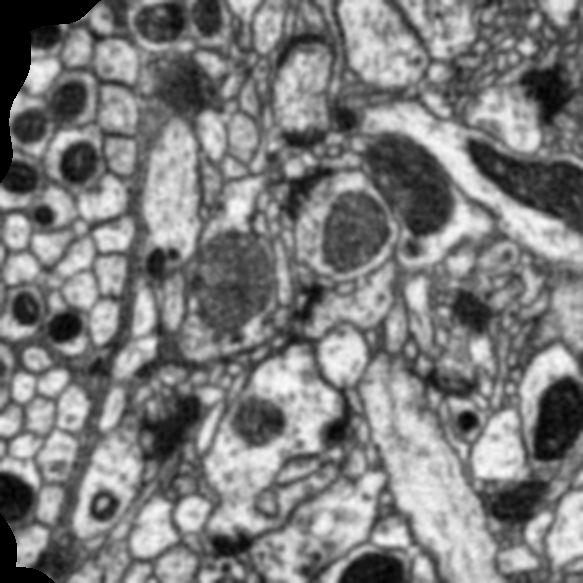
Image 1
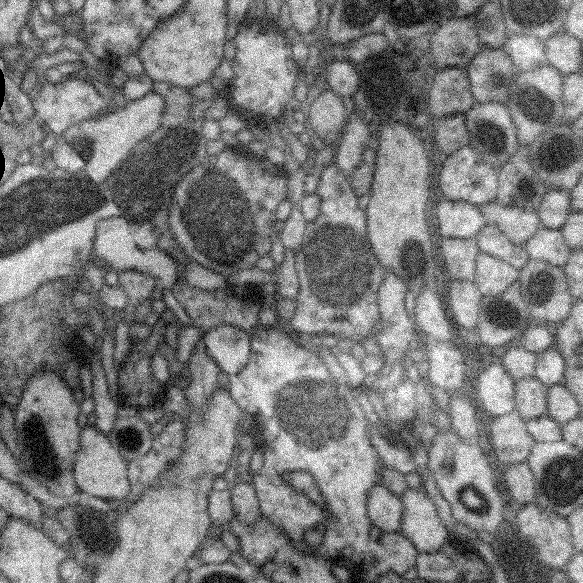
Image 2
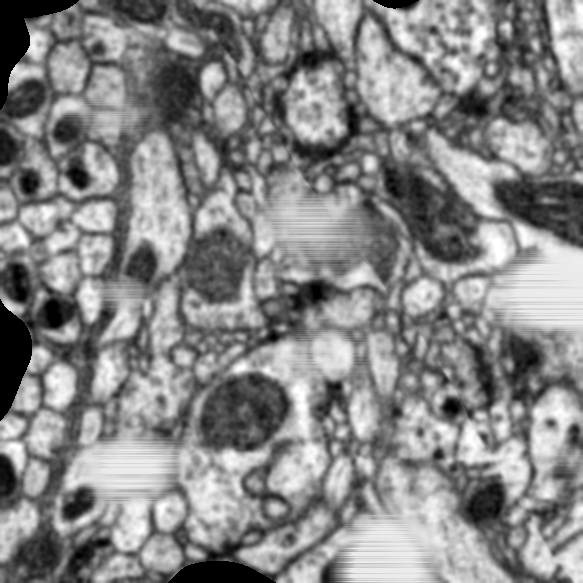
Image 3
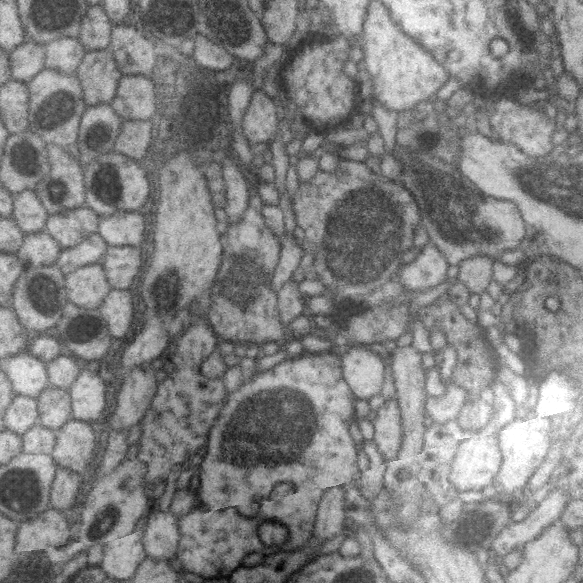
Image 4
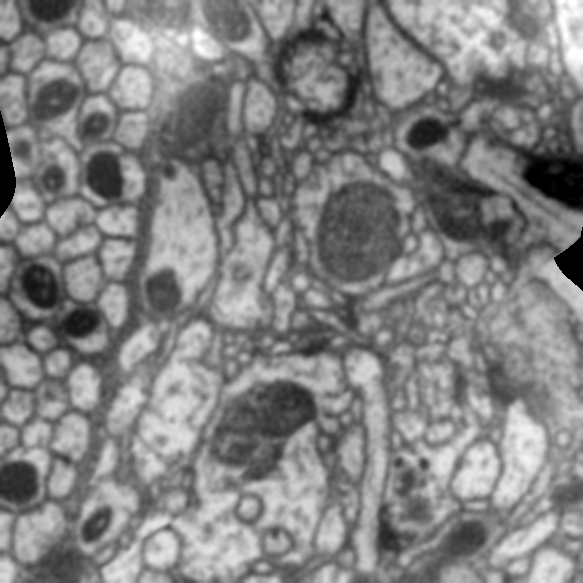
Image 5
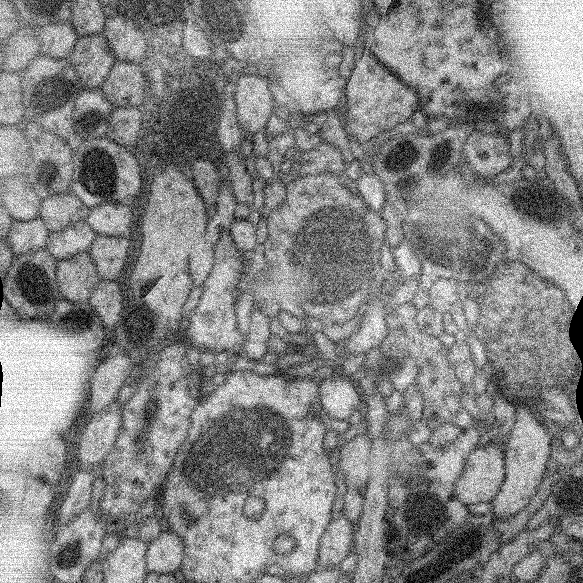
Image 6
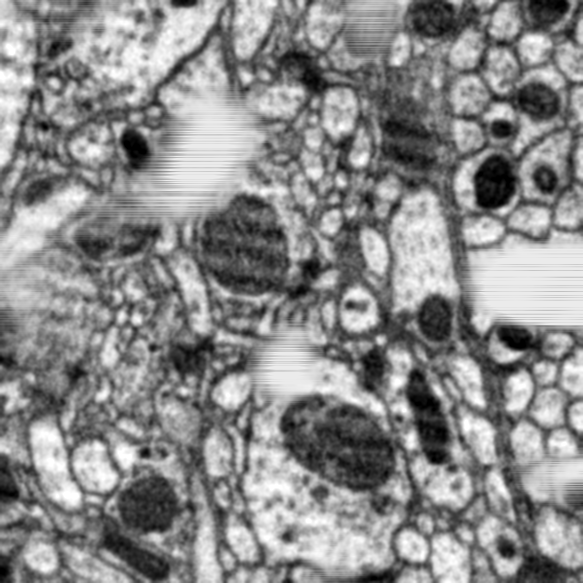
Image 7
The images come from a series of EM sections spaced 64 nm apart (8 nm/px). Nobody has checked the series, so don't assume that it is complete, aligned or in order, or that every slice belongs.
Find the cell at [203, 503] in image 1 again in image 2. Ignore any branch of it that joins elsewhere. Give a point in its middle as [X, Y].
[385, 510]

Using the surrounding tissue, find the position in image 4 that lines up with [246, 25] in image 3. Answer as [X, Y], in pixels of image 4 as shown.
[252, 3]

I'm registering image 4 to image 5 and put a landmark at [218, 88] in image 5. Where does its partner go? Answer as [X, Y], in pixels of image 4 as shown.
[220, 95]

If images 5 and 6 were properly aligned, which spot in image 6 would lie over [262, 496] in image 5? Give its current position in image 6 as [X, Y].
[268, 497]

